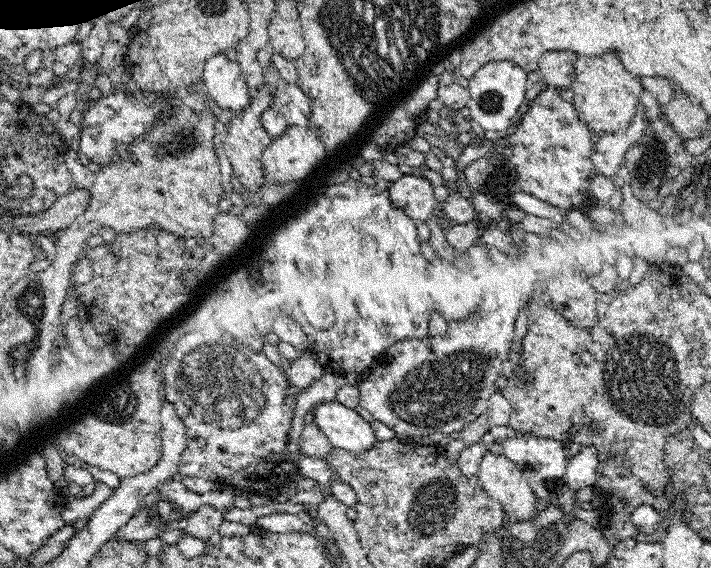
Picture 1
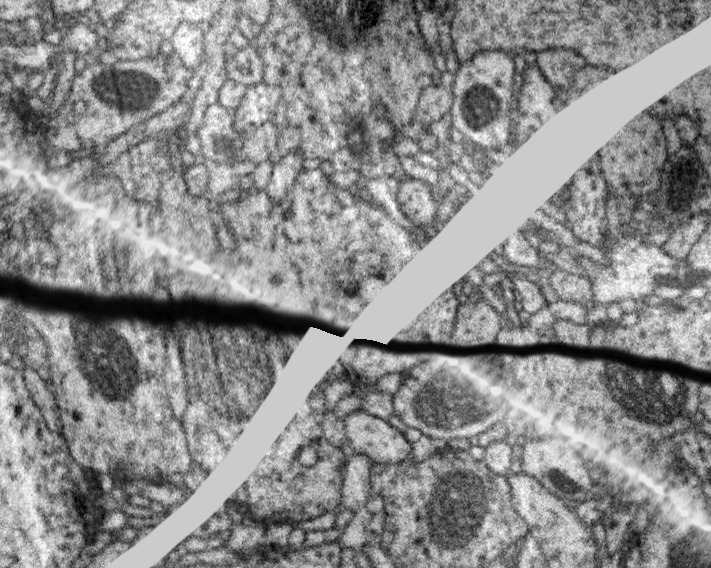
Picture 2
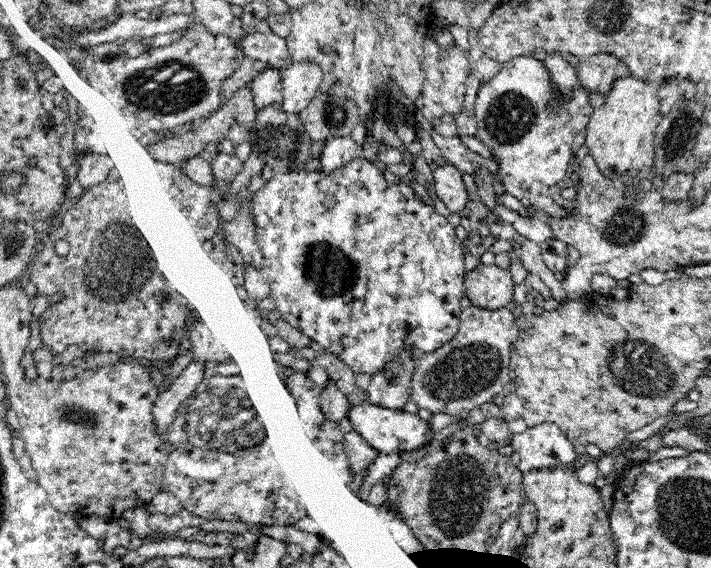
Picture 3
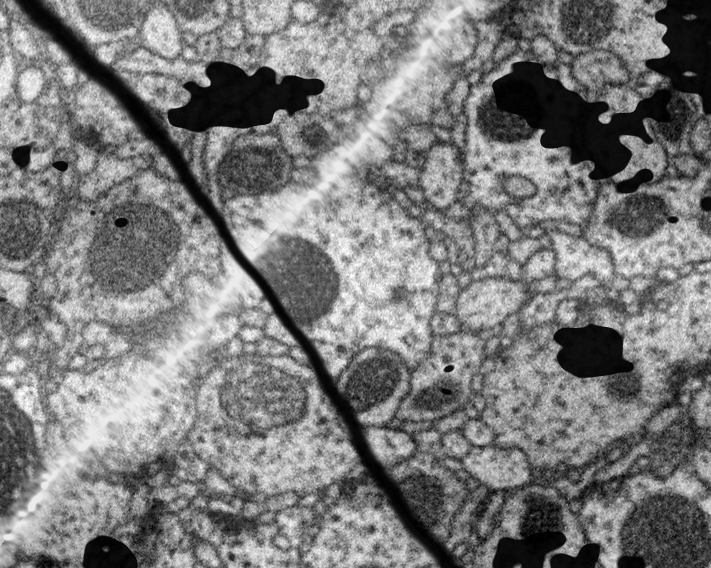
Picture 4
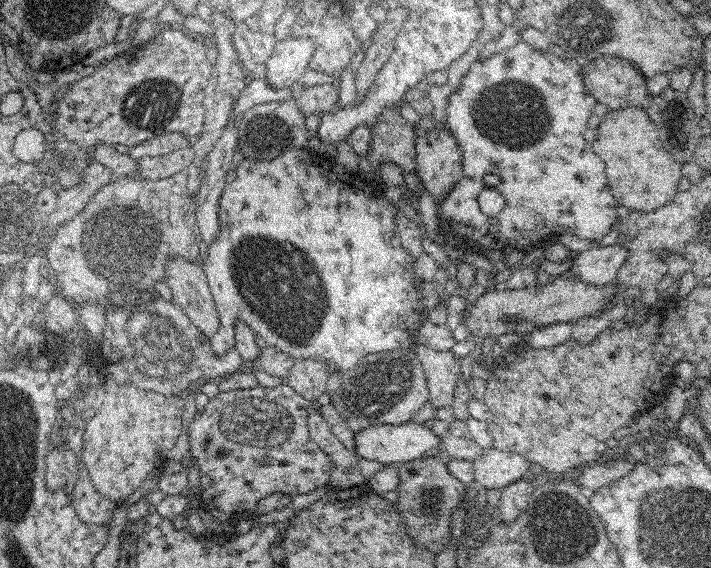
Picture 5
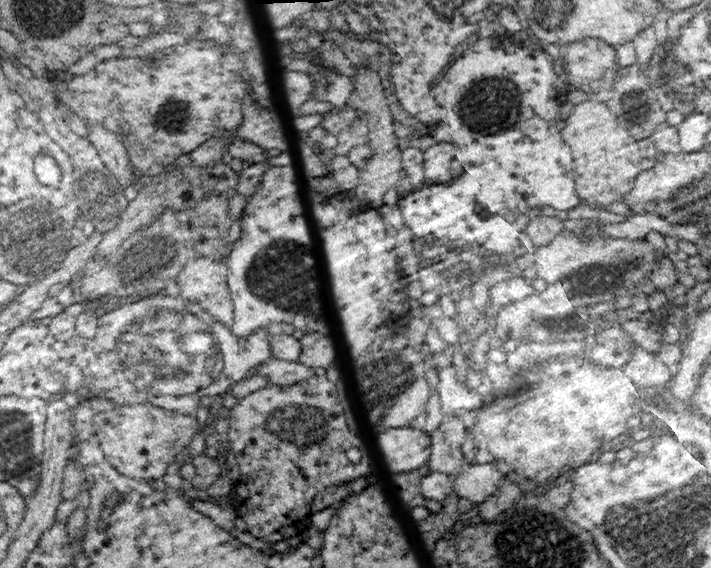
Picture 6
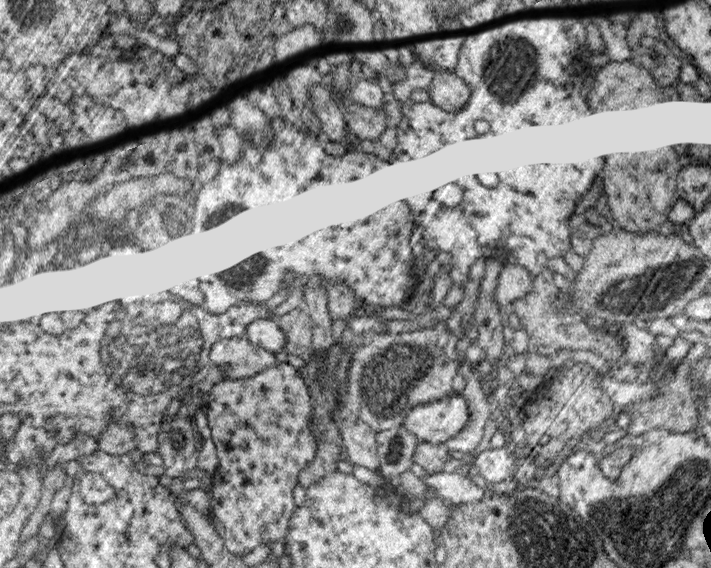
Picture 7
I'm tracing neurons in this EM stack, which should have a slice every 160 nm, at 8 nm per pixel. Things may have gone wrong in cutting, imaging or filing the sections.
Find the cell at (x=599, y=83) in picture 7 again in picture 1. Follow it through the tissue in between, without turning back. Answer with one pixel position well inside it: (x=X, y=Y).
(x=605, y=94)

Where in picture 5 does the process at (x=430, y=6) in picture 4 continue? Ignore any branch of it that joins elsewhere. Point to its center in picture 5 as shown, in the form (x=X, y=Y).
(x=380, y=53)

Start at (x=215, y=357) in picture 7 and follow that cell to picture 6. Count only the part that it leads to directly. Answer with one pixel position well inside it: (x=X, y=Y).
(x=281, y=374)

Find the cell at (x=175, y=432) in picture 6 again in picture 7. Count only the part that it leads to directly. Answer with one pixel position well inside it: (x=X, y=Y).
(x=118, y=438)

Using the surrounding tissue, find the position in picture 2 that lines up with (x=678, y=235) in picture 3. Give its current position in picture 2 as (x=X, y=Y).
(x=695, y=263)

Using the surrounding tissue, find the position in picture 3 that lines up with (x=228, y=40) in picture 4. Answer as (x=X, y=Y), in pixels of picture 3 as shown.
(x=264, y=2)

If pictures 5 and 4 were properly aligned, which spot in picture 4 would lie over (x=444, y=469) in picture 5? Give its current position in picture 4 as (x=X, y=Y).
(x=431, y=467)

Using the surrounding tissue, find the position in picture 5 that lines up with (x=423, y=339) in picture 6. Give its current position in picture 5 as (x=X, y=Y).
(x=426, y=335)

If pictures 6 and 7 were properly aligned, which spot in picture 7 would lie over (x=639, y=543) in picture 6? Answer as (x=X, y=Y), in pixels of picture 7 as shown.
(x=632, y=543)

